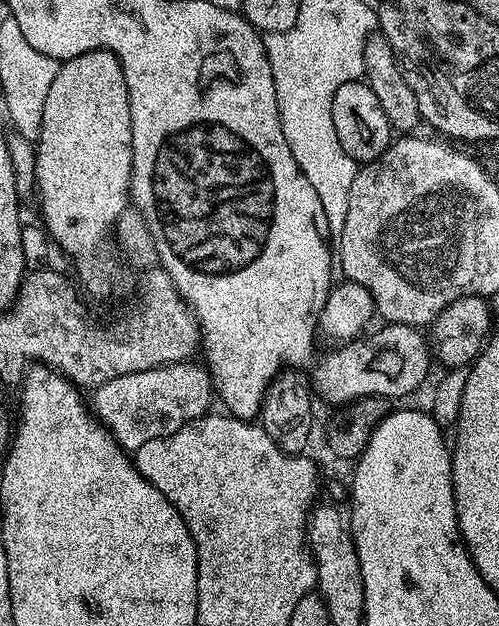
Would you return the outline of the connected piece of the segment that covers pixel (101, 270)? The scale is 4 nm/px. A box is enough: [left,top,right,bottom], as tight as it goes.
[34,50,132,296]

